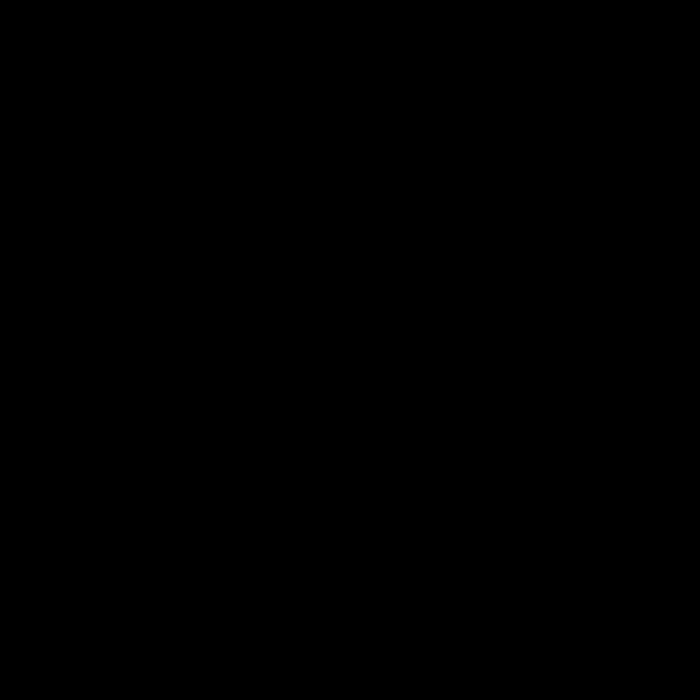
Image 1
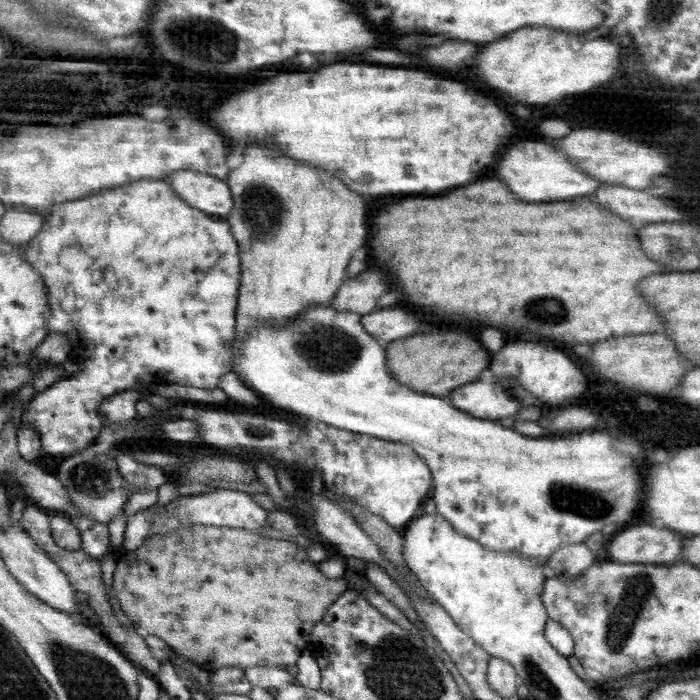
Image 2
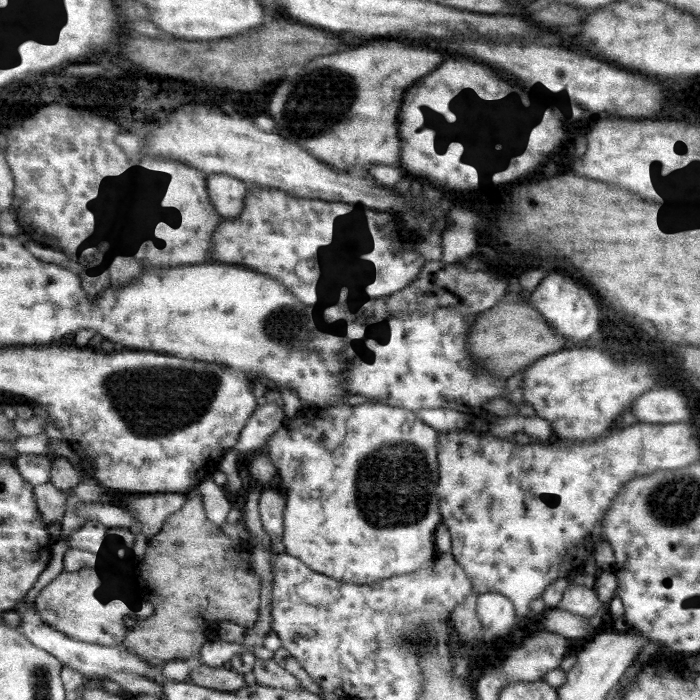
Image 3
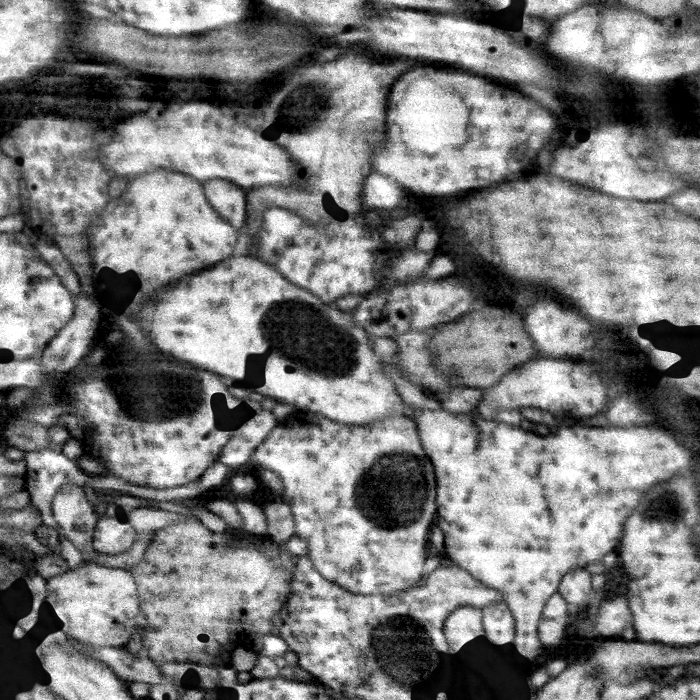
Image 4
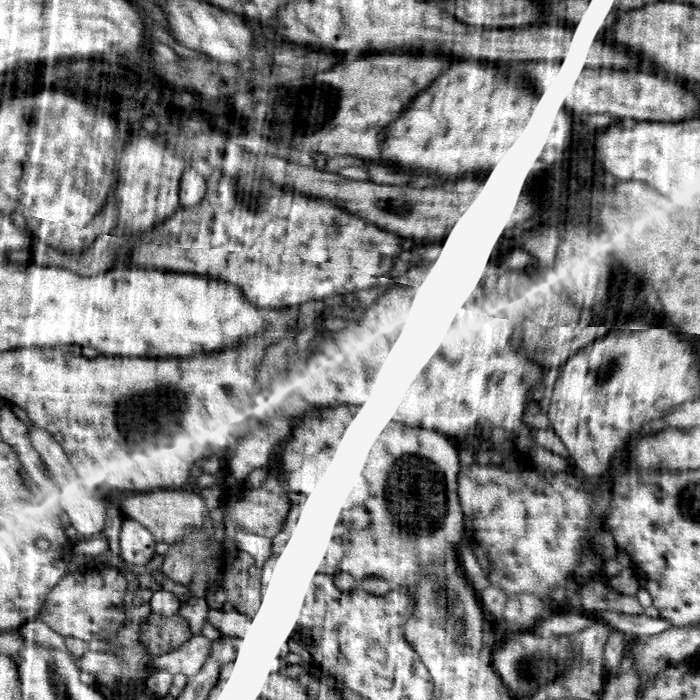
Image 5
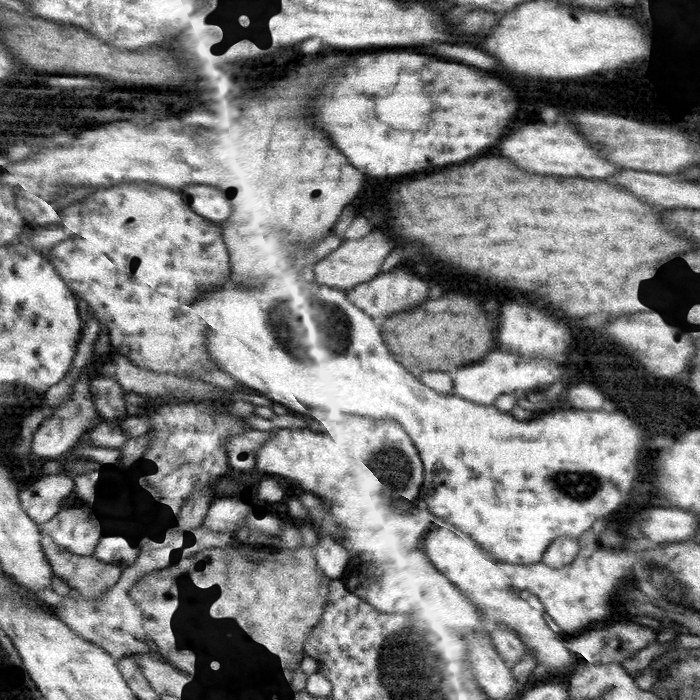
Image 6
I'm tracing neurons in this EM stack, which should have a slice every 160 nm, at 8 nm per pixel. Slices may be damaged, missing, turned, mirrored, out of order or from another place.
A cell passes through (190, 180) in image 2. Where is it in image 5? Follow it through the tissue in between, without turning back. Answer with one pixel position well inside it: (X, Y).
(194, 189)

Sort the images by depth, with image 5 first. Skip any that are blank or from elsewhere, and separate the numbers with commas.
5, 3, 4, 6, 2

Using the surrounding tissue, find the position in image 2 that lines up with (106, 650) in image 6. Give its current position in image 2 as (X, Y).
(107, 643)

